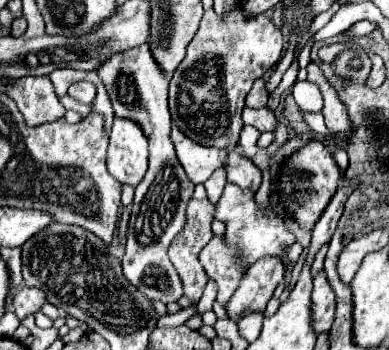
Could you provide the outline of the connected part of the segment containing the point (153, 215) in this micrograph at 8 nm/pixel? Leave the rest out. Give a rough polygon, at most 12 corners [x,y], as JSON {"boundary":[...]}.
{"boundary":[[148,45],[98,75],[116,117],[136,121],[150,167],[136,187],[122,269],[174,303],[168,245],[194,183],[170,141],[170,79]]}

